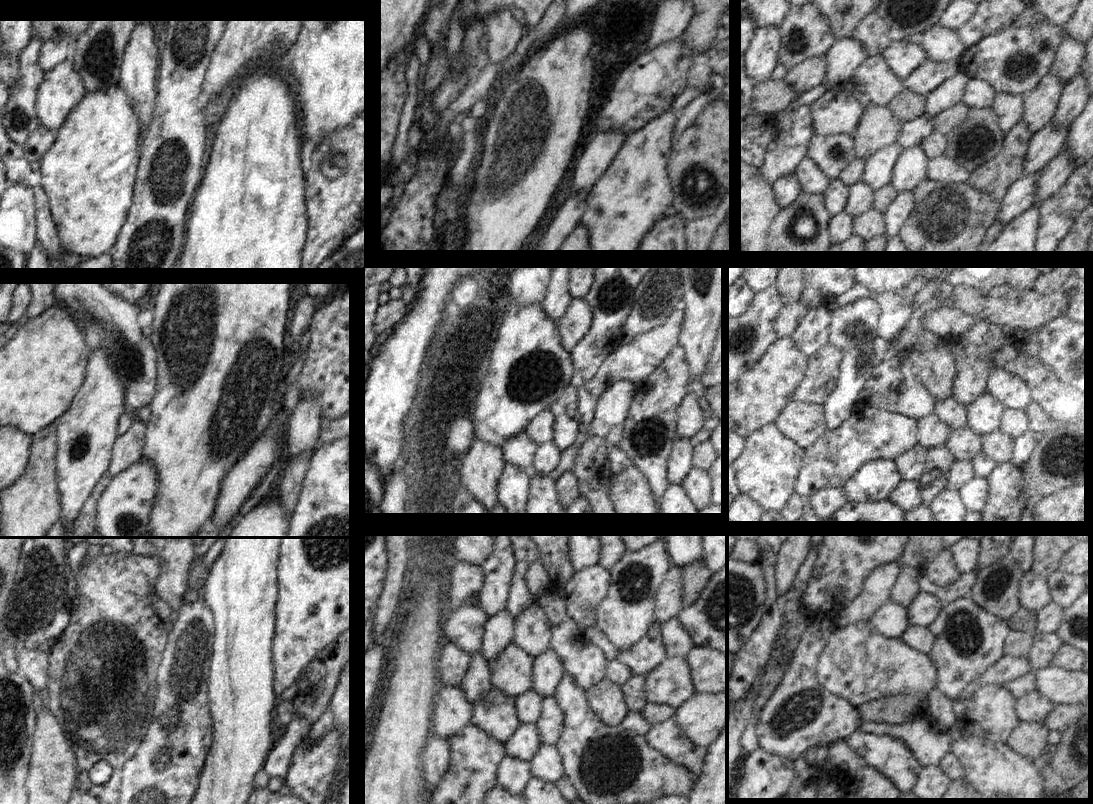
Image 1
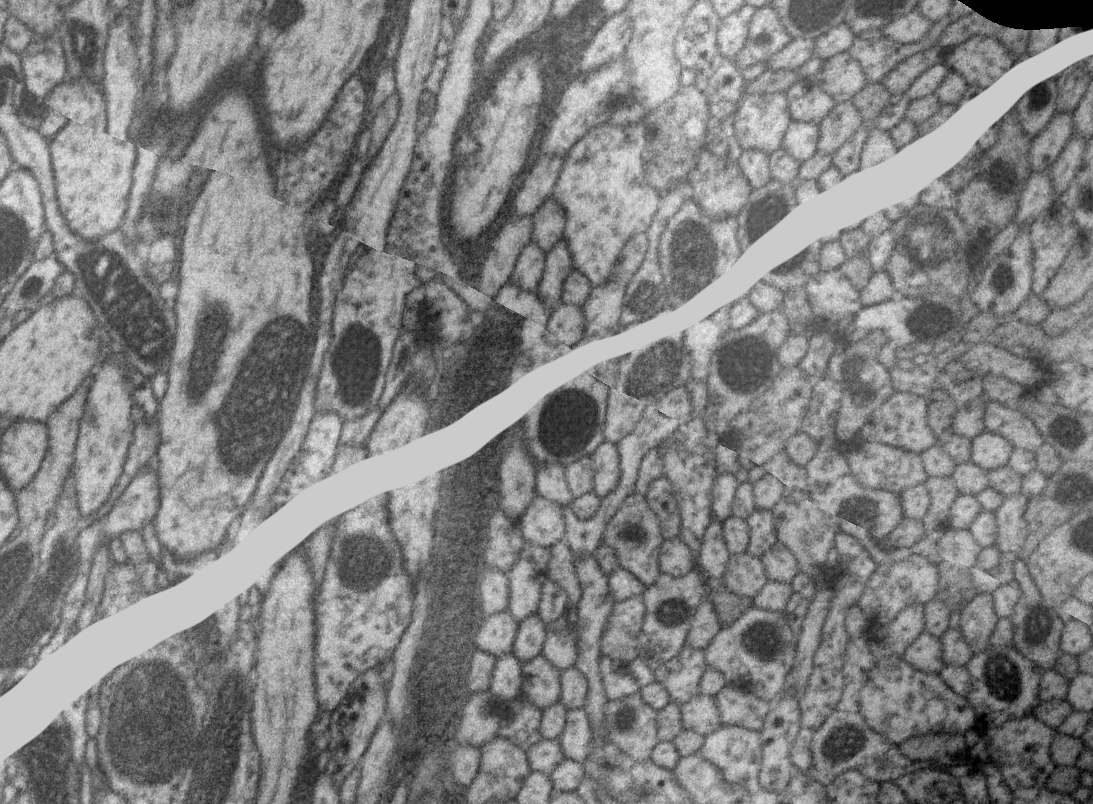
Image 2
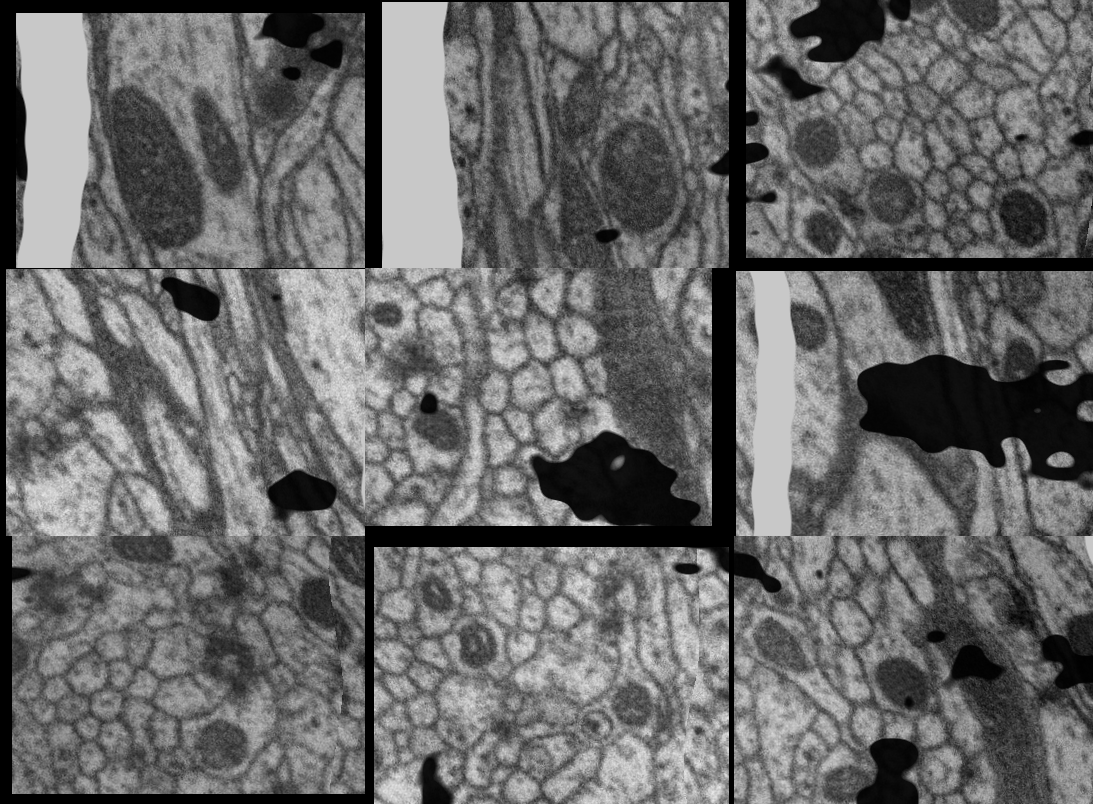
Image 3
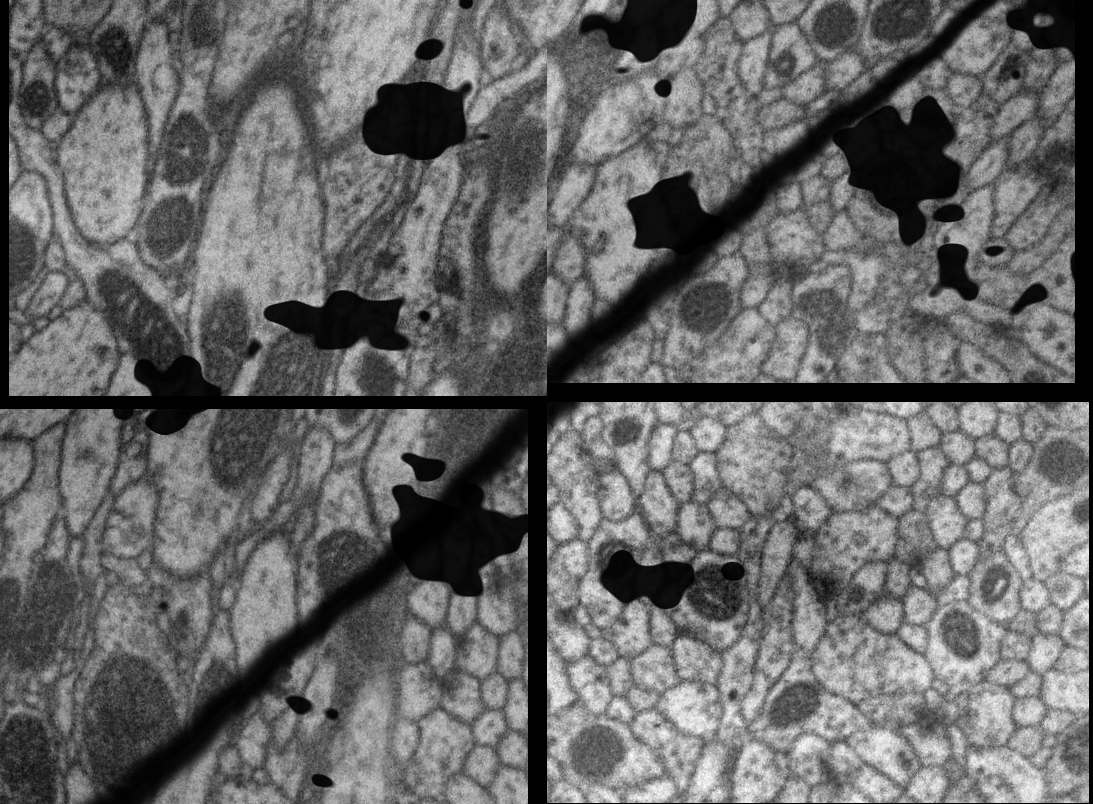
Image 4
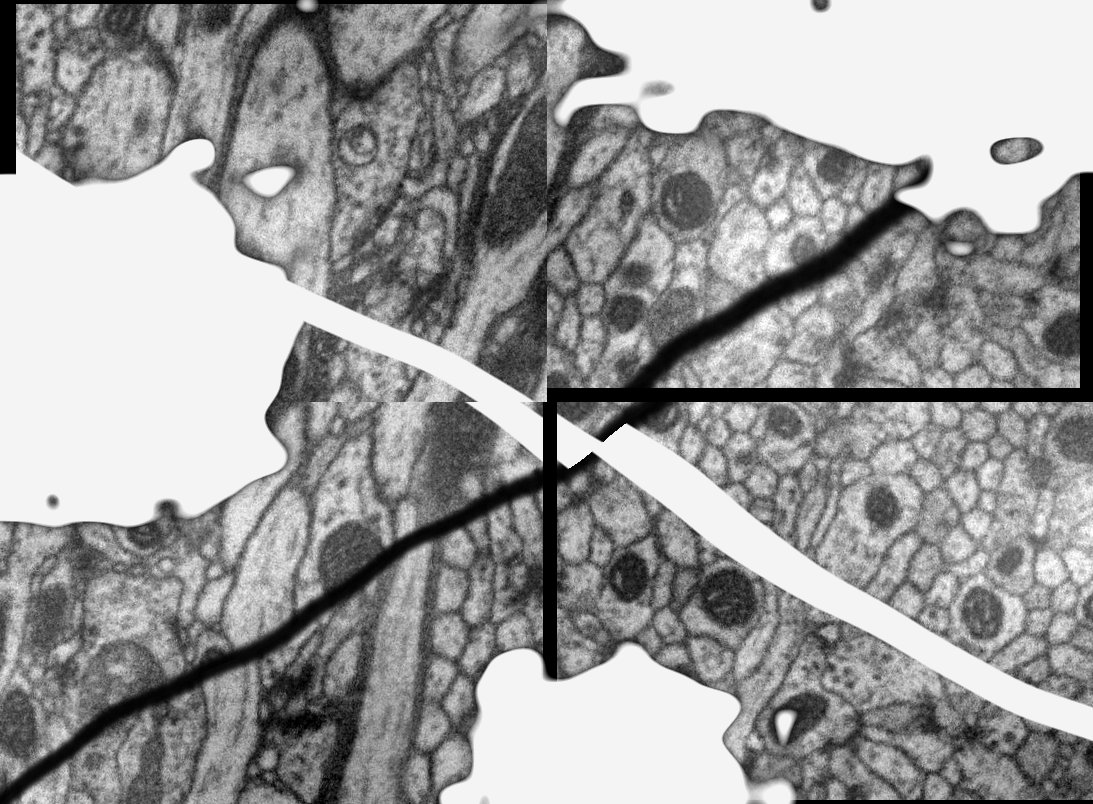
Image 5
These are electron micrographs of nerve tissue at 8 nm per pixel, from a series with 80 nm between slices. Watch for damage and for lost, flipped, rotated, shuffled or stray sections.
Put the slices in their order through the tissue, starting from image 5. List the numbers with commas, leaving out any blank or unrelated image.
5, 1, 4, 2, 3

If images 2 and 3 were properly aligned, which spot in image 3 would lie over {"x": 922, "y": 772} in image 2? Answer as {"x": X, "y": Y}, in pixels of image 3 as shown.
{"x": 559, "y": 736}

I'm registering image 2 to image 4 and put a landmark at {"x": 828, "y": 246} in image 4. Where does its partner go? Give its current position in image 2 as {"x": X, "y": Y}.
{"x": 867, "y": 305}

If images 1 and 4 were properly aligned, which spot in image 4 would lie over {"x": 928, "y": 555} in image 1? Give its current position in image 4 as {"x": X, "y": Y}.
{"x": 922, "y": 552}

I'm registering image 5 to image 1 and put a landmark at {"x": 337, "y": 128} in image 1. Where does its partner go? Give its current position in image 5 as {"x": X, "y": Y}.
{"x": 365, "y": 109}

